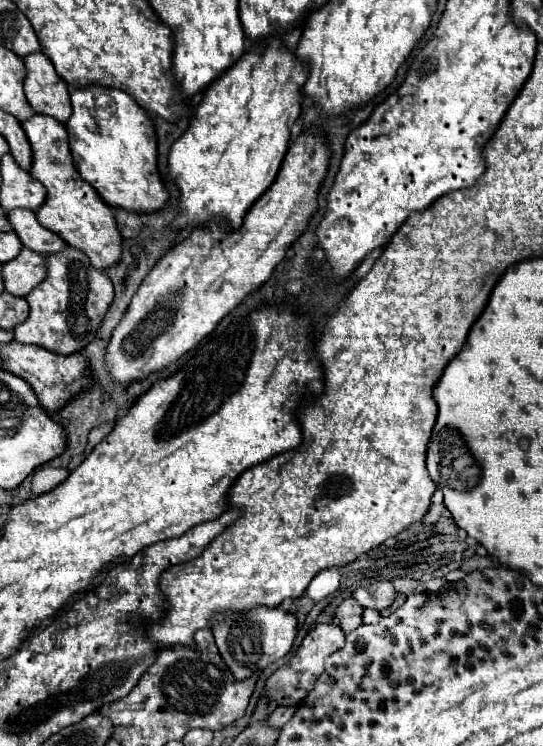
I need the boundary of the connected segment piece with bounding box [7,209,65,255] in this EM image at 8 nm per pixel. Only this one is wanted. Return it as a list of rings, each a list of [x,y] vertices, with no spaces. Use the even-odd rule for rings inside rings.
[[[17,209],[17,211],[7,213],[7,219],[13,225],[13,231],[17,233],[23,247],[43,253],[43,255],[65,249],[65,241],[57,233],[53,233],[53,231],[45,229],[41,223],[37,223],[33,211]]]

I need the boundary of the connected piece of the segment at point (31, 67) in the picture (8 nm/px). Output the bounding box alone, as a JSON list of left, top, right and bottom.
[23,51,71,123]

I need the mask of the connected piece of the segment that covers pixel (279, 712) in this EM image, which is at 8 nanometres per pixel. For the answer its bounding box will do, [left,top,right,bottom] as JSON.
[267,707,295,729]

